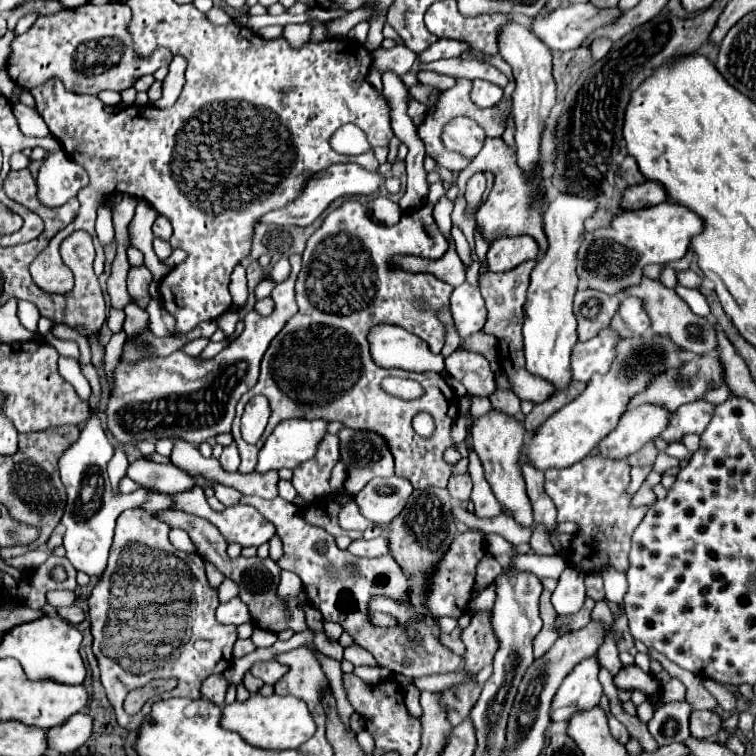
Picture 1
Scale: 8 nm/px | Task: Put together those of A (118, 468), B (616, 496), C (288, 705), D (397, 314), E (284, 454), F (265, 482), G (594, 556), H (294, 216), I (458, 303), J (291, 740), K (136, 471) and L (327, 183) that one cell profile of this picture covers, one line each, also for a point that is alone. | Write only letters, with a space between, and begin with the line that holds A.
A
B G
C J
D
E
F
H L
I
K

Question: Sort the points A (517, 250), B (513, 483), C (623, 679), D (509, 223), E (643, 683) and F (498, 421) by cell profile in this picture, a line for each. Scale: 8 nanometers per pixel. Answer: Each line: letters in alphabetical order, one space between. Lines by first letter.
A
B F
C E
D

